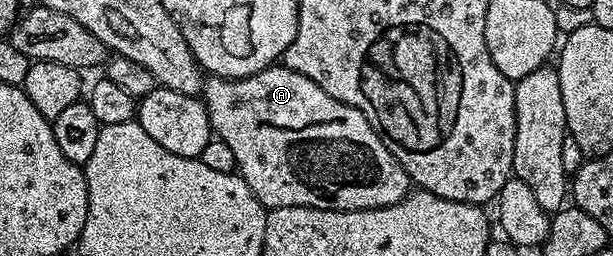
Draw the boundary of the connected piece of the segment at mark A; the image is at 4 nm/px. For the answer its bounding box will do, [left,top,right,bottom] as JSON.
[203,65,411,211]

